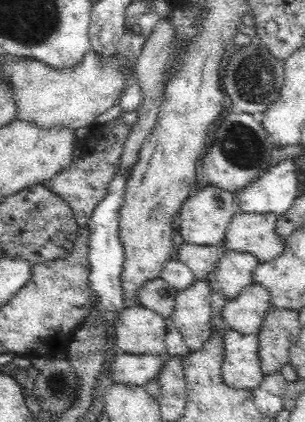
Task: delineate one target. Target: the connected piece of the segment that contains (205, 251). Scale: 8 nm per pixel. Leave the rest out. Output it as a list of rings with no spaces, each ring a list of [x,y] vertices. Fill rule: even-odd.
[[[181,243],[176,247],[175,258],[188,266],[194,274],[195,280],[203,280],[212,272],[221,258],[222,247],[220,244],[213,246],[199,246]]]

